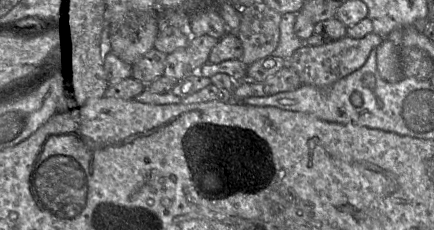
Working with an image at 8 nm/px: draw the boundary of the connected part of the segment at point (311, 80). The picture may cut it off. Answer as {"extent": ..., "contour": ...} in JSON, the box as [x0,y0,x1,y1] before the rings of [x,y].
{"extent":[286,32,383,88],"contour":[[[371,32],[361,39],[352,39],[345,36],[320,46],[308,46],[304,43],[304,45],[296,50],[286,61],[287,65],[296,71],[302,85],[327,88],[361,68],[368,59],[371,50],[374,48],[377,49],[382,41],[383,39],[380,36]]]}

